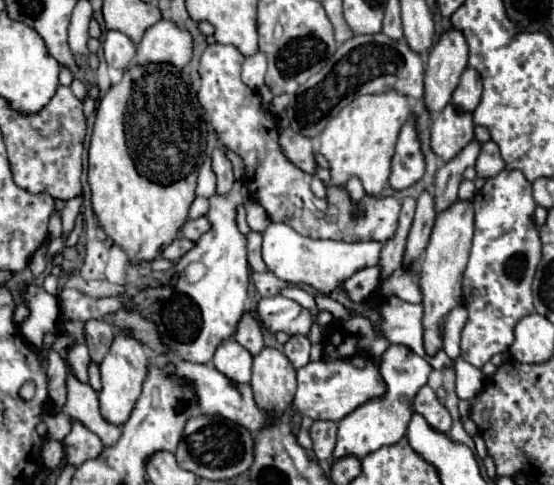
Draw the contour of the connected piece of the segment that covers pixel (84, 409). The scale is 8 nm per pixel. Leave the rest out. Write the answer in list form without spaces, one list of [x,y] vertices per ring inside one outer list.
[[[67,376],[67,402],[61,410],[71,420],[81,422],[93,434],[97,434],[105,448],[113,446],[119,440],[119,426],[111,426],[99,414],[97,392],[89,384],[81,384],[75,376]]]

